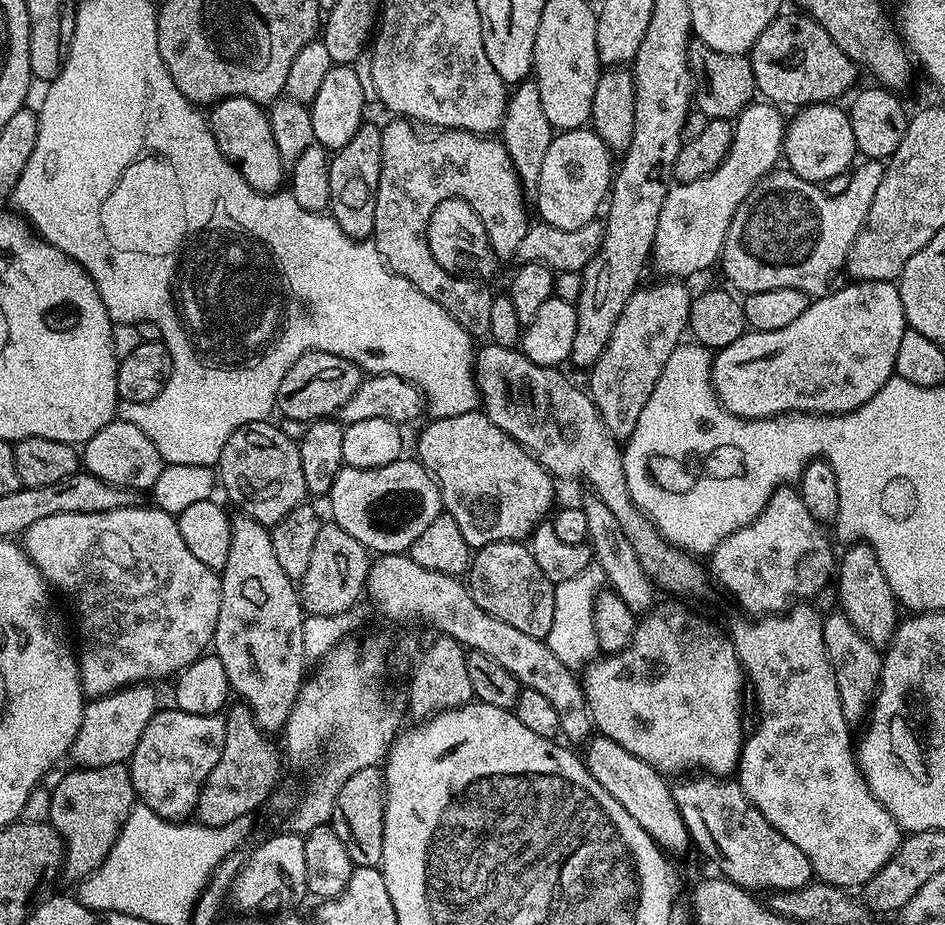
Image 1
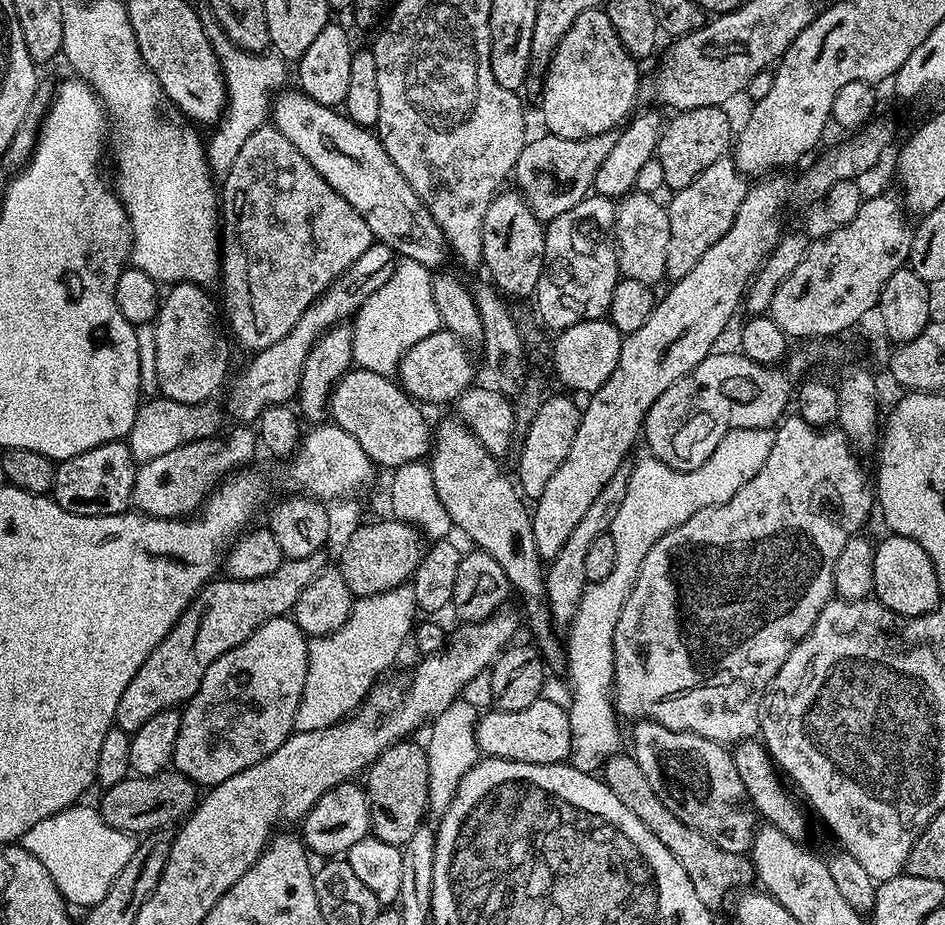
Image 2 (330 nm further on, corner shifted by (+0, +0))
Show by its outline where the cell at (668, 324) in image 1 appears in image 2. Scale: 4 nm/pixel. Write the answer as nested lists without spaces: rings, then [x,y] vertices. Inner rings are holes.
[[[731,155],[718,158],[711,166],[706,166],[690,186],[671,193],[666,207],[670,218],[670,243],[666,250],[665,277],[675,282],[690,274],[698,258],[714,246],[734,226],[734,218],[738,214],[738,206],[742,206],[742,198],[746,198],[750,184],[743,172],[738,170],[735,159]]]

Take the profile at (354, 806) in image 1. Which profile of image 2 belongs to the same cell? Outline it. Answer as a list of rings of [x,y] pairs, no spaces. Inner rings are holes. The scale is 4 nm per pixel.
[[[405,738],[397,744],[391,744],[366,772],[366,791],[372,819],[371,835],[397,846],[414,838],[414,830],[425,823],[428,812],[428,753],[414,741]]]

